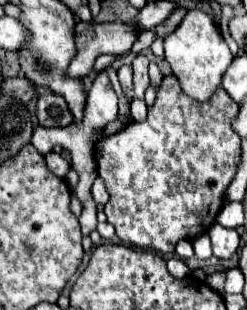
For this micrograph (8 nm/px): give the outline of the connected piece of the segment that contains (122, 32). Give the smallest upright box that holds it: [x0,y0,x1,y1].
[68,21,136,77]

